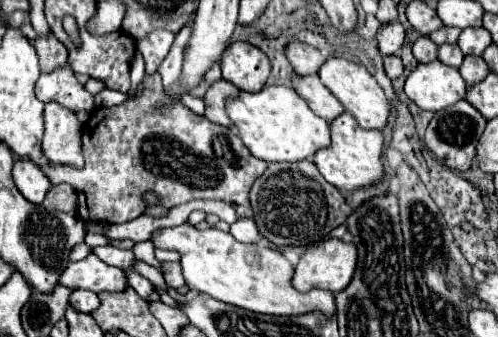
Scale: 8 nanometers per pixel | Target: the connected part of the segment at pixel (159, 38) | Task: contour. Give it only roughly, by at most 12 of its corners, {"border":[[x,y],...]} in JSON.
{"border":[[155,29],[137,43],[147,73],[155,73],[175,35]]}

